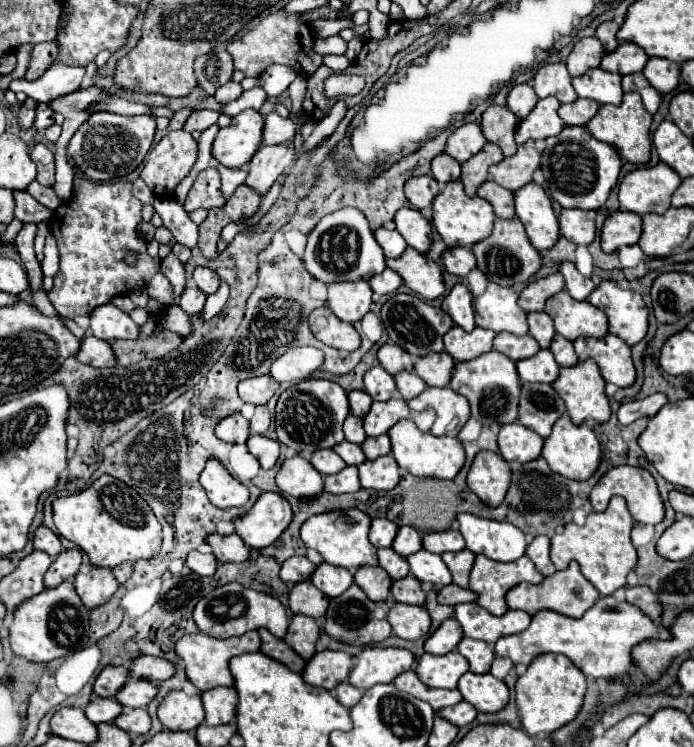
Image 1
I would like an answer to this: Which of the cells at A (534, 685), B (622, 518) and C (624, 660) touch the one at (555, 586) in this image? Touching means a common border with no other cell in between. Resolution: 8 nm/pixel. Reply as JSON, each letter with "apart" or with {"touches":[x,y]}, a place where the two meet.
{"A":"apart","B":{"touches":[581,574]},"C":{"touches":[566,614]}}

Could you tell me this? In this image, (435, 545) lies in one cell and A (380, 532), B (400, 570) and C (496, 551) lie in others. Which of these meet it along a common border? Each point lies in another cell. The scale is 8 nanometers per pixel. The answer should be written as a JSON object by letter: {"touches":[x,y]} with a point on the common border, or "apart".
{"A":"apart","B":"apart","C":{"touches":[461,535]}}

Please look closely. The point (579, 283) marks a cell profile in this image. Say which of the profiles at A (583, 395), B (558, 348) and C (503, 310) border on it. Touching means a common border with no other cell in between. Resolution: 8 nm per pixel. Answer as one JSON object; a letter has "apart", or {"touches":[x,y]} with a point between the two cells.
{"A":"apart","B":"apart","C":"apart"}

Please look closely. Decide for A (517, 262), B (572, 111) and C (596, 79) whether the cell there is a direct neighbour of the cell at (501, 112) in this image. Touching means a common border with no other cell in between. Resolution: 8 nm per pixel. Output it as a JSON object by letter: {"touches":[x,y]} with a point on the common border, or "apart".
{"A":"apart","B":"apart","C":"apart"}

